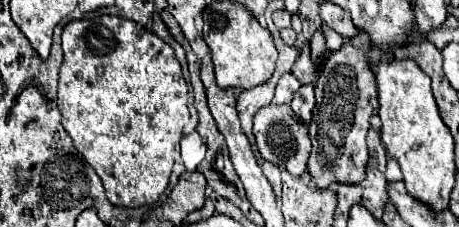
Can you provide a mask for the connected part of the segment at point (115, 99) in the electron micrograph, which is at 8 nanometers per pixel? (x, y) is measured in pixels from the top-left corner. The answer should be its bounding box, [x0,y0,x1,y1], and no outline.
[58,16,188,208]

